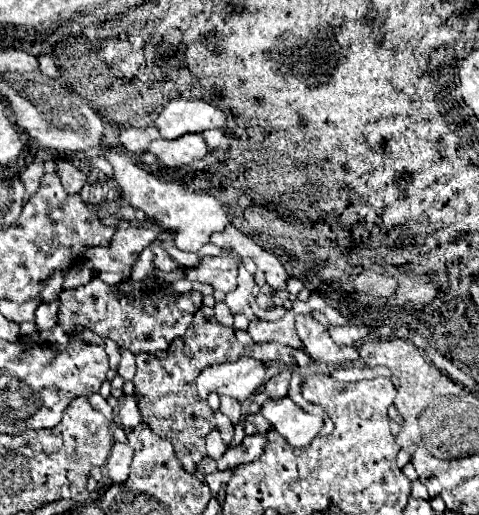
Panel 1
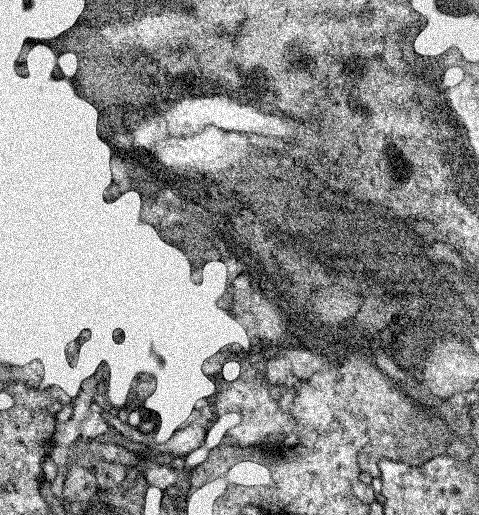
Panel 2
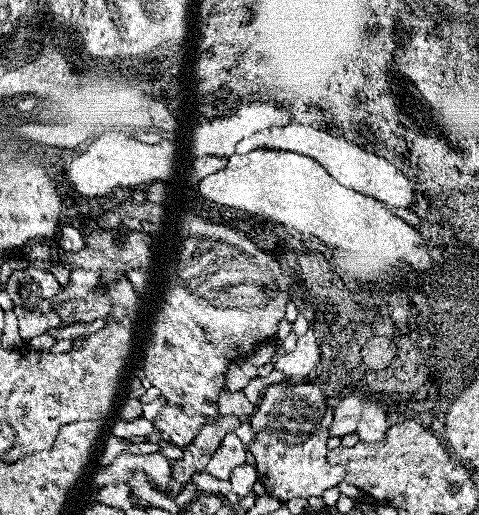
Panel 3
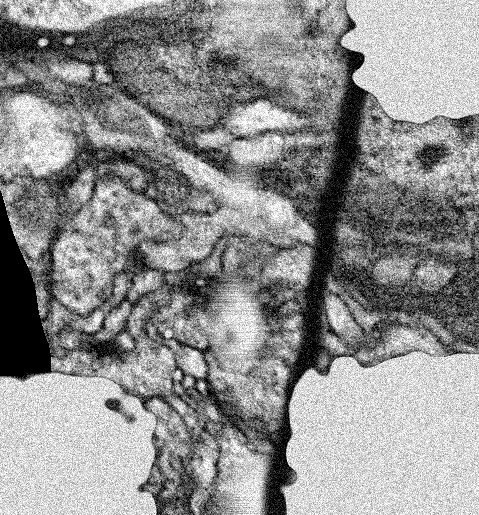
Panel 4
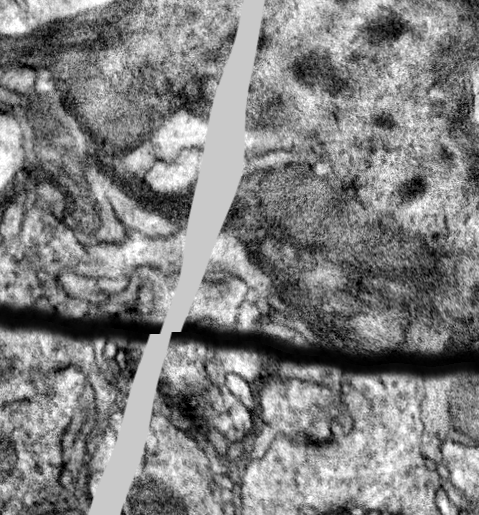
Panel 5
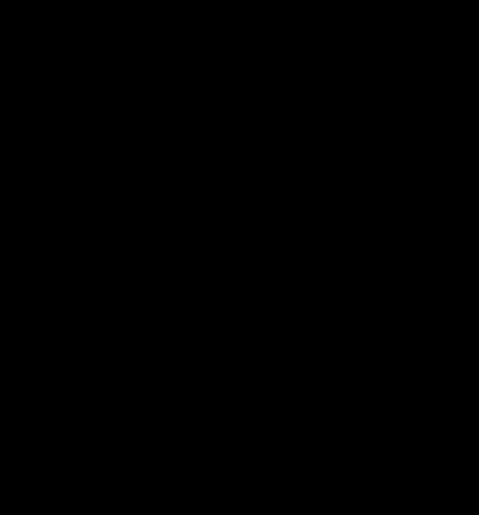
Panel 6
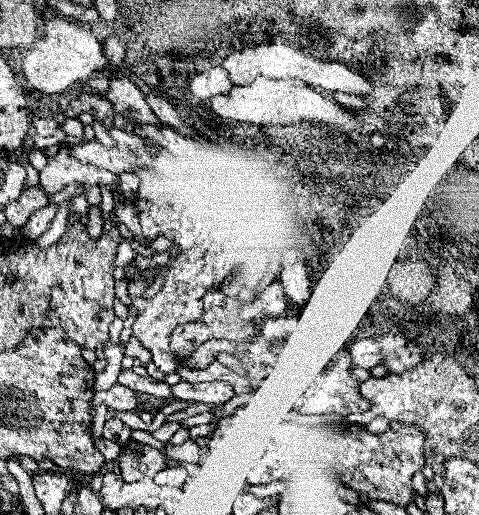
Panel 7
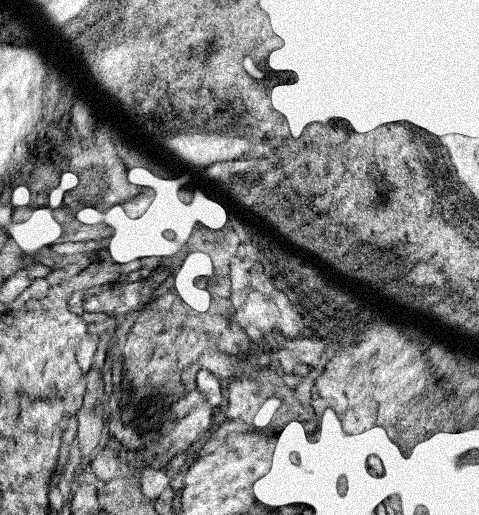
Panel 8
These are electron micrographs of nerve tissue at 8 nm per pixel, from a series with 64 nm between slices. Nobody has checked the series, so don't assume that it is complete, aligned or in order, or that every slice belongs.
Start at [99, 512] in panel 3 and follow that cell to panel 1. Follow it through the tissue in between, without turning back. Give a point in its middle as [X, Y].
[120, 460]

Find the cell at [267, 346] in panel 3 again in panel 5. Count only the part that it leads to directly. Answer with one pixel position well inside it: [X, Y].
[249, 317]

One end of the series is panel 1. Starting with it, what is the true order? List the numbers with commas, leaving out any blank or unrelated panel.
1, 4, 5, 8, 2, 7, 3

